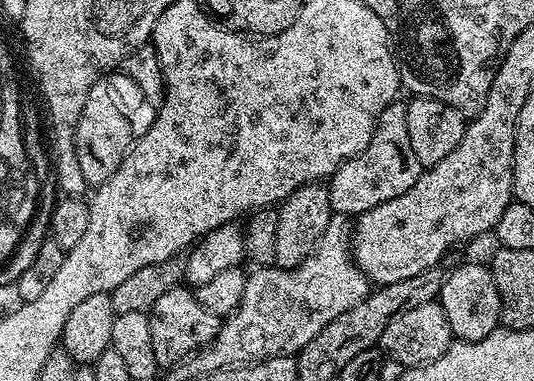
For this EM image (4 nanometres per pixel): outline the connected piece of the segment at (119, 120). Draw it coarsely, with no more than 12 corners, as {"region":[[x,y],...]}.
{"region":[[103,77],[74,130],[84,181],[107,183],[132,146],[130,123]]}

